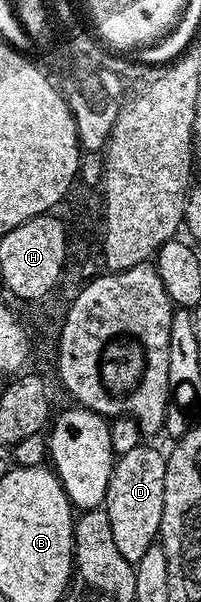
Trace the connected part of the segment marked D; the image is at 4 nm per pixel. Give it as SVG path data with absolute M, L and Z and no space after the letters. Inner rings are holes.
M142 442L128 454L116 459L104 508L111 521L111 532L115 546L123 558L137 564L147 550L155 544L160 535L163 512L163 486L166 482L166 462L164 451Z

